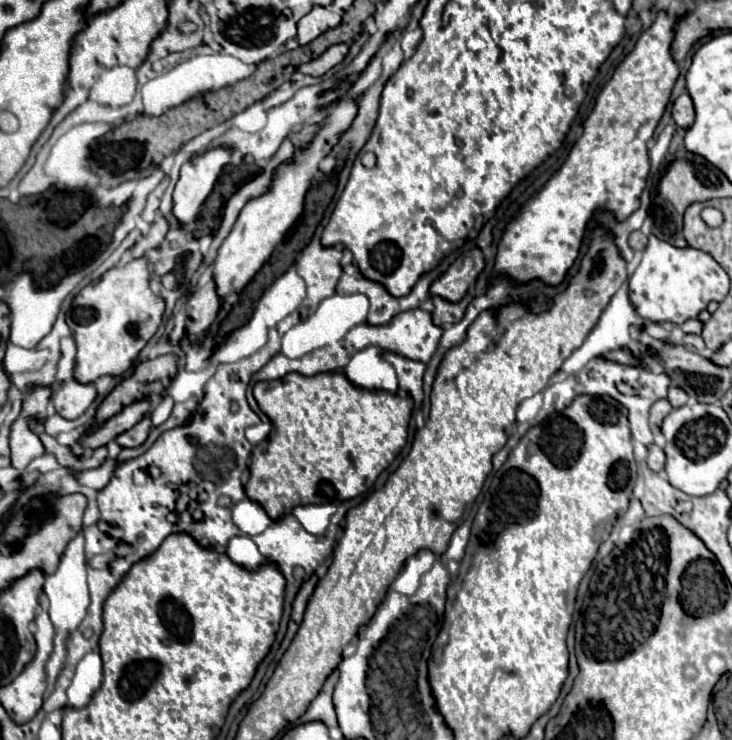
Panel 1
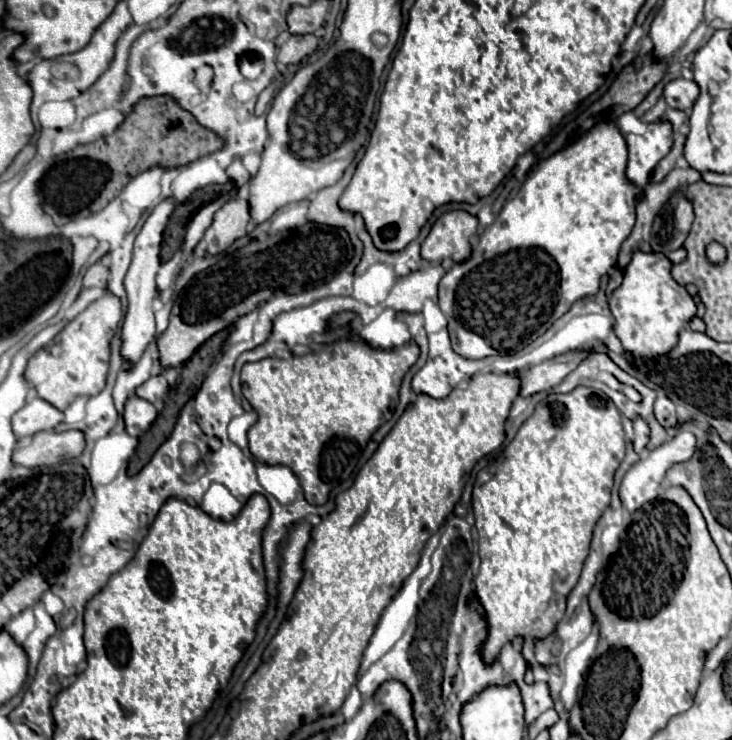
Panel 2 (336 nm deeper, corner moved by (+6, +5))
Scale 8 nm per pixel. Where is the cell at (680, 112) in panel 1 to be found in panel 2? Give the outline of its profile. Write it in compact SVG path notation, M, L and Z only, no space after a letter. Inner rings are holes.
M677 78L677 80L671 80L665 84L663 96L671 108L691 110L691 106L695 104L695 100L699 96L699 86L693 80Z

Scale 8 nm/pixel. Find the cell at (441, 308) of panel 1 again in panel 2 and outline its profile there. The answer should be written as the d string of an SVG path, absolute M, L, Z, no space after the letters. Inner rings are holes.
M613 122L595 124L577 142L539 162L517 196L503 206L495 222L483 232L471 260L453 264L439 282L439 308L447 318L451 346L459 356L481 360L511 352L511 344L517 350L533 332L543 326L549 328L577 300L599 292L601 276L615 268L619 246L635 224L635 196L639 188L625 178L625 166L627 144Z

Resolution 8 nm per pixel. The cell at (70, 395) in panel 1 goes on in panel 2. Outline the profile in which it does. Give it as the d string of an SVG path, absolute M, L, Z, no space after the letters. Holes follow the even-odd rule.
M33 398L13 416L11 426L17 438L29 438L41 430L53 430L61 422L63 412L55 410L55 406L41 398Z

